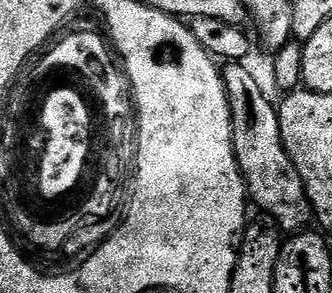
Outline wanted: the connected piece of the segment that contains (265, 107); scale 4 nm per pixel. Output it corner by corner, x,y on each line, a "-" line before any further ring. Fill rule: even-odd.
229,62
221,73
231,110
233,149
241,177
245,179
245,191
248,199
252,203
254,200
261,207
260,211
277,223
282,233
304,232
314,223
315,217
303,178
299,178
299,170
295,170
295,162
291,162
283,146
275,104
265,97
260,82
245,67
241,62

